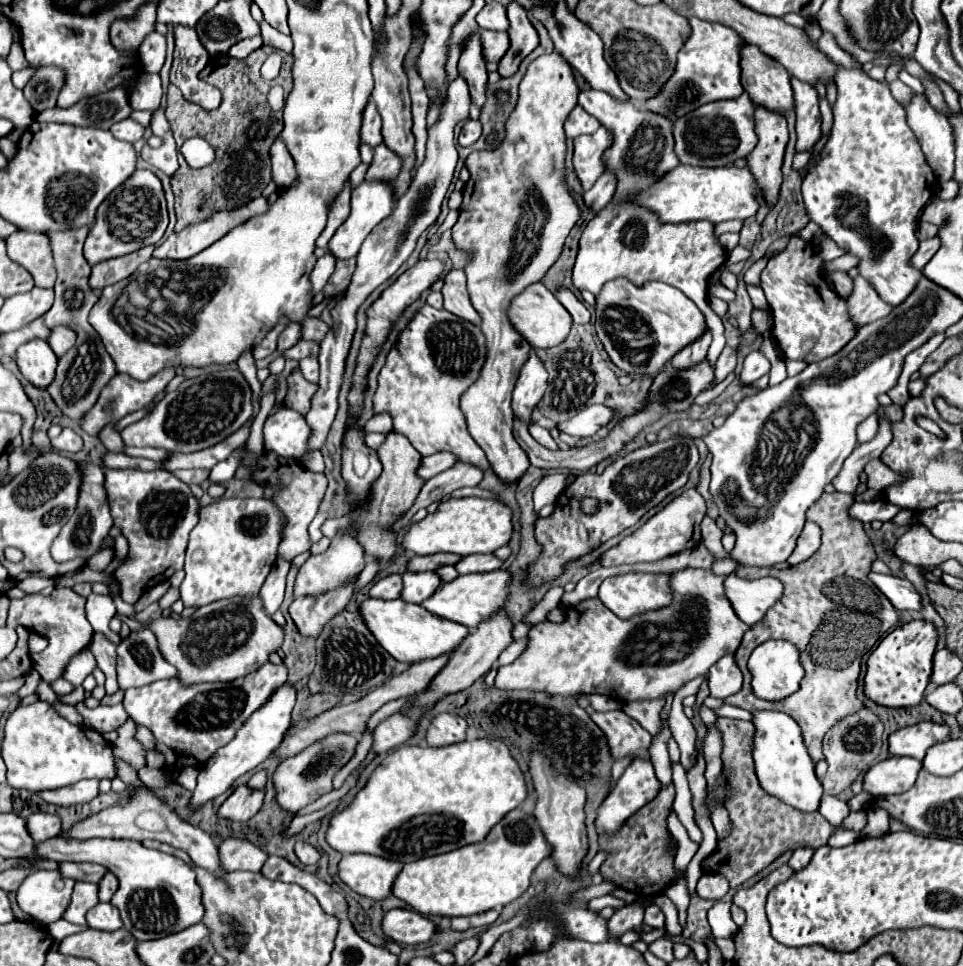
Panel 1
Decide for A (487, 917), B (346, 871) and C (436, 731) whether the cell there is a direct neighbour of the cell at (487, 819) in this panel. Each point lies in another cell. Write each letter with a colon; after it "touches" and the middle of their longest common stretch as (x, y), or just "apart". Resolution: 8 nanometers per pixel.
A: apart
B: touches (374, 854)
C: touches (445, 745)

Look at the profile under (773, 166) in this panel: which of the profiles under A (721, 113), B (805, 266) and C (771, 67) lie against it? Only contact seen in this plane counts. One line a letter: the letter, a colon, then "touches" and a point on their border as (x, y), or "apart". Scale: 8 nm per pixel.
A: touches (754, 131)
B: apart
C: touches (768, 110)

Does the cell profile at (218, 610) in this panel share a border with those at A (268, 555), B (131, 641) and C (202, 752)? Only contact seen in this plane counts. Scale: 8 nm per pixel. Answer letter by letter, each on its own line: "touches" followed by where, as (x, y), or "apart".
A: touches (227, 597)
B: touches (160, 652)
C: touches (219, 681)

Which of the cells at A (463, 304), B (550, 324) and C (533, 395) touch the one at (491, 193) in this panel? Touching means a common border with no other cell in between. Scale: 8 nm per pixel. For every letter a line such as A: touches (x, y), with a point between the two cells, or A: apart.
A: touches (470, 298)
B: touches (509, 317)
C: touches (515, 382)

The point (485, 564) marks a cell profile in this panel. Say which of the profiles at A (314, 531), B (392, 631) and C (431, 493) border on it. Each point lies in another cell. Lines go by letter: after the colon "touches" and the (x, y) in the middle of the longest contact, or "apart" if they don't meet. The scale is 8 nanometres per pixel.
A: apart
B: apart
C: apart

